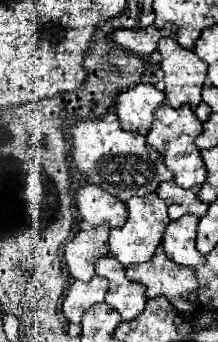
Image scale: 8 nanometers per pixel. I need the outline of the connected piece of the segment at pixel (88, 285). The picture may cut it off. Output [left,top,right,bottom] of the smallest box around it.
[62,276,108,324]

